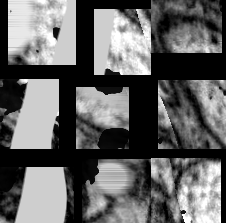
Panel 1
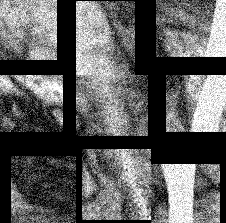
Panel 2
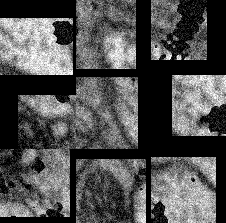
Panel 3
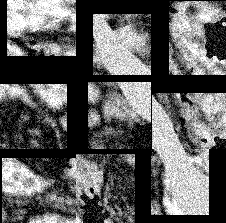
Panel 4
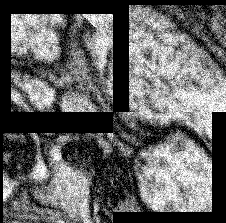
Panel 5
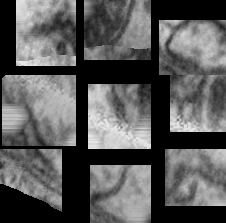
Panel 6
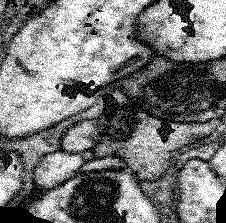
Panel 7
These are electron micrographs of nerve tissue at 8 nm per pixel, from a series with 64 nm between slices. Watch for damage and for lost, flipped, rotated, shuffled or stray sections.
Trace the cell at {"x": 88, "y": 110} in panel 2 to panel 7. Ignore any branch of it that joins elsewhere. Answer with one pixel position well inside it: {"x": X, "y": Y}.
{"x": 53, "y": 168}

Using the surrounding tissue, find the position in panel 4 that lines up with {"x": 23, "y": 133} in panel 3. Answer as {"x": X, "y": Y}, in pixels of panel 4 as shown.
{"x": 31, "y": 134}

